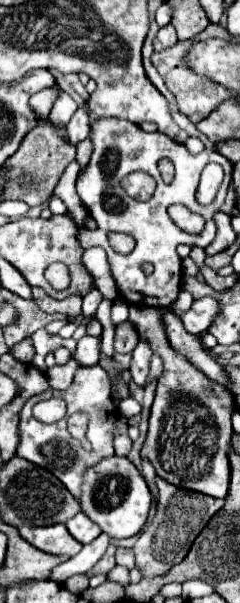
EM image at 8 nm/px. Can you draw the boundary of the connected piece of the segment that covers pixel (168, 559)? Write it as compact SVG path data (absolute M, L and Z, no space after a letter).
M156 478L156 484L160 490L156 516L140 532L140 536L134 544L136 566L142 568L146 578L165 574L174 564L182 562L184 556L188 554L194 538L202 532L202 528L208 524L208 520L224 506L222 498L210 498L206 494L182 490L162 478Z

